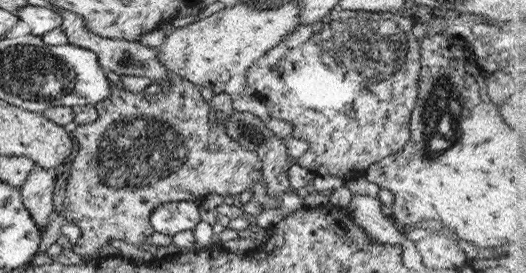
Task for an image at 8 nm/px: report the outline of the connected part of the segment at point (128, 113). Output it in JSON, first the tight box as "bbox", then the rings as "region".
{"bbox":[62,73,261,256],"region":[[[167,73],[166,80],[168,81],[167,90],[161,88],[160,94],[148,95],[141,92],[128,92],[122,88],[122,84],[114,84],[108,82],[108,98],[105,98],[102,102],[94,104],[95,110],[98,110],[98,120],[94,121],[94,124],[83,125],[74,132],[76,138],[76,156],[72,158],[71,173],[68,174],[66,189],[64,189],[63,209],[62,216],[64,216],[64,222],[70,222],[76,225],[80,230],[80,238],[75,242],[72,250],[82,256],[95,256],[98,249],[102,245],[108,244],[110,240],[124,241],[132,245],[140,245],[145,242],[148,236],[153,234],[153,229],[149,224],[149,216],[152,210],[157,206],[164,204],[166,201],[200,201],[205,195],[220,195],[228,197],[229,201],[233,201],[236,197],[244,191],[250,191],[252,182],[259,178],[258,172],[261,170],[260,159],[252,151],[244,150],[235,140],[232,140],[225,133],[225,126],[223,120],[227,117],[222,112],[217,112],[215,115],[218,121],[217,127],[211,125],[208,121],[210,116],[210,107],[208,102],[201,98],[201,88],[194,85],[187,79],[181,78],[174,73]]]}

